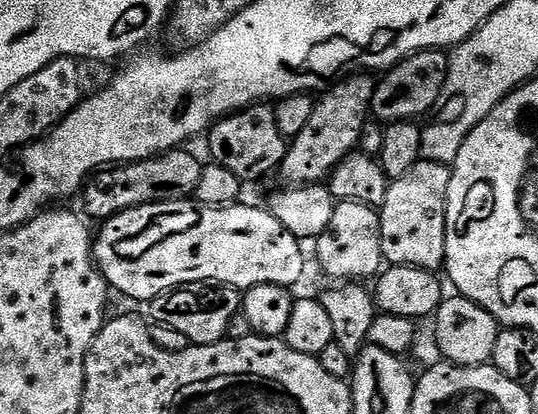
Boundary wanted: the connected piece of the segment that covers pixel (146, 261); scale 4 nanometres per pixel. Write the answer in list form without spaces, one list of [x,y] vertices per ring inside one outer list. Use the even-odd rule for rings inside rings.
[[[194,198],[185,199],[165,199],[158,203],[142,203],[139,207],[133,209],[125,209],[121,213],[117,213],[113,218],[106,220],[102,224],[103,227],[93,239],[93,254],[95,257],[95,266],[102,273],[107,281],[108,288],[120,291],[123,295],[128,295],[131,299],[144,299],[150,301],[155,299],[161,293],[173,291],[181,287],[186,287],[188,283],[201,283],[204,285],[222,285],[225,287],[234,287],[236,289],[246,289],[256,287],[257,285],[277,285],[288,289],[294,288],[294,283],[303,275],[303,251],[300,240],[296,239],[293,233],[289,233],[289,229],[285,229],[285,225],[281,225],[281,221],[277,221],[277,217],[273,217],[270,210],[259,207],[243,207],[244,205],[228,205],[226,207],[210,207],[204,203],[196,201]]]

